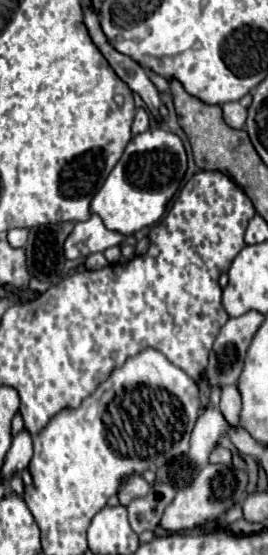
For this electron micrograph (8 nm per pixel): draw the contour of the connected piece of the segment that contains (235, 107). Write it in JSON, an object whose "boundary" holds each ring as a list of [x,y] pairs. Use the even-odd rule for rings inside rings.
{"boundary":[[[244,96],[242,100],[236,100],[236,102],[226,102],[222,104],[222,112],[224,112],[224,122],[236,130],[244,128],[244,122],[246,122],[246,110],[250,106],[252,98],[250,96]]]}

